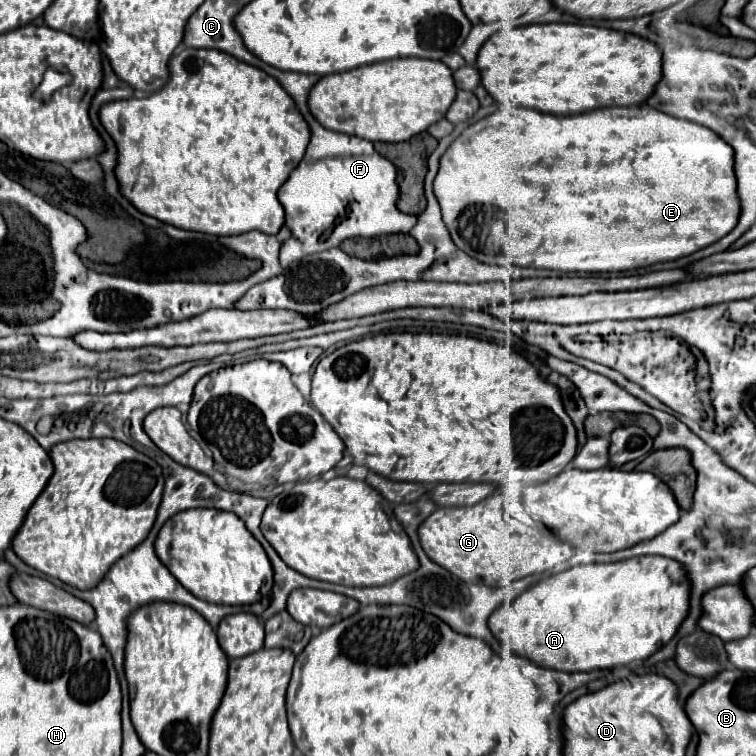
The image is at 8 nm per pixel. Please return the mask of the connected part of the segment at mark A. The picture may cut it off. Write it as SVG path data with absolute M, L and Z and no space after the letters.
M653 555L617 563L577 565L539 581L515 601L503 605L501 613L503 627L499 639L509 639L511 649L517 655L541 667L569 673L611 669L617 665L629 665L637 659L647 659L675 637L685 613L689 613L689 577L685 577L685 569L681 569L677 561Z

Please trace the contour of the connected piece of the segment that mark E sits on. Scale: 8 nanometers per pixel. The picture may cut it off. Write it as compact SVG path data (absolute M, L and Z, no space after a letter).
M649 105L633 107L603 107L577 115L551 115L533 111L527 107L499 107L485 119L469 125L441 157L439 173L435 177L435 195L441 205L443 221L451 233L451 239L467 255L489 265L517 265L535 269L557 269L565 273L611 273L649 267L663 261L675 261L687 257L699 249L705 249L731 233L741 215L741 203L737 197L737 177L733 173L733 149L703 125L687 119L677 119L661 113Z

